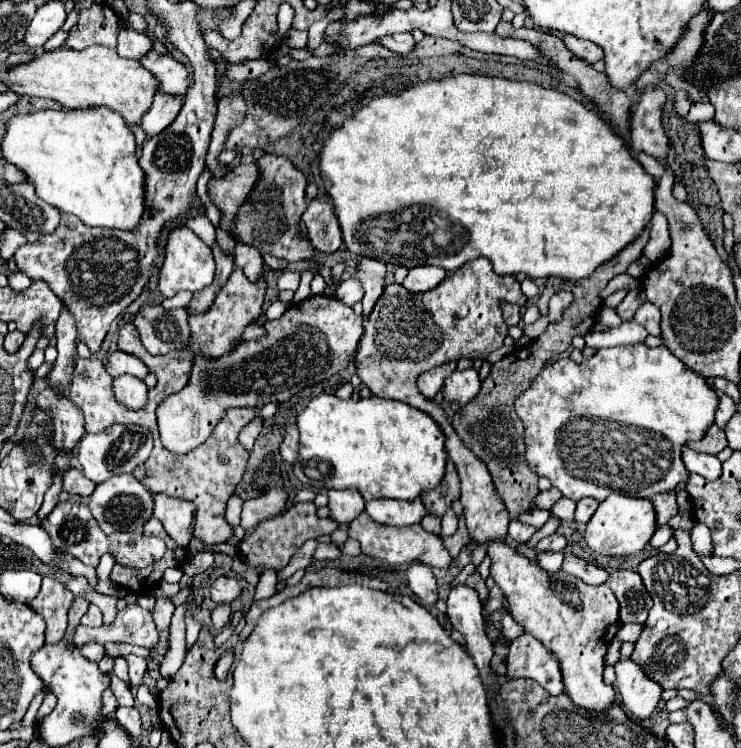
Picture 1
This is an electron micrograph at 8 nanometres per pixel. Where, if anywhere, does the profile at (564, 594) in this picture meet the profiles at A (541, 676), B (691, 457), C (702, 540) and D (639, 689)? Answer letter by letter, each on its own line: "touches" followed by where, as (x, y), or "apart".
A: touches (551, 654)
B: apart
C: apart
D: touches (615, 691)

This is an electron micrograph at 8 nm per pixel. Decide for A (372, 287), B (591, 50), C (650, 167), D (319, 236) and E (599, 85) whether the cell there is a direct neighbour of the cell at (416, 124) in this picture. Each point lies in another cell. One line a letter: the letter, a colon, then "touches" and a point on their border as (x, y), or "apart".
A: touches (375, 257)
B: apart
C: touches (644, 168)
D: touches (337, 219)
E: touches (611, 124)

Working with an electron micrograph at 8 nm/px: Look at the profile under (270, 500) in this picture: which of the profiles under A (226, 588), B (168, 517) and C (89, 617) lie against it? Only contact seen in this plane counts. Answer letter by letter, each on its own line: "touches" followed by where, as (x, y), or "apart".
A: apart
B: apart
C: apart

